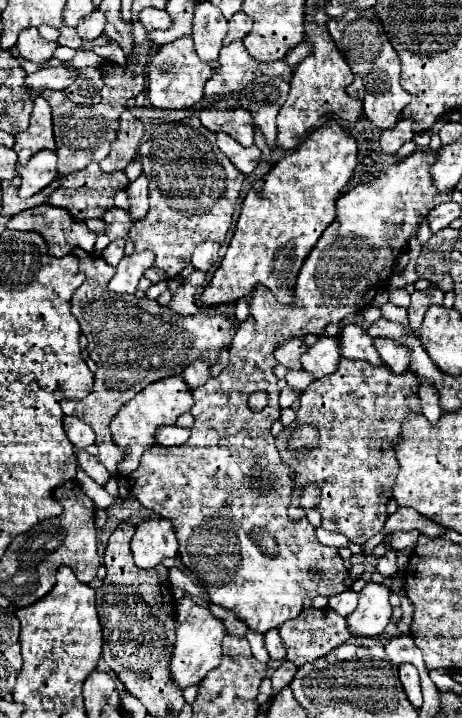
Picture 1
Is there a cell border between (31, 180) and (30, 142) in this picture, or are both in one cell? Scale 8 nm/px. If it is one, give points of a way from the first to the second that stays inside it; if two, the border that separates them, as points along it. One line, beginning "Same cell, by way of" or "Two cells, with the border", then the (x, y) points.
Two cells, with the border (17, 165), (26, 164), (40, 150), (48, 149), (55, 151)

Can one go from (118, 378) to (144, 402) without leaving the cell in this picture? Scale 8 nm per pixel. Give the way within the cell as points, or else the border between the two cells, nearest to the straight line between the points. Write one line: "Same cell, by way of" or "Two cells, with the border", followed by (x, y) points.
Two cells, with the border (116, 414), (136, 394), (143, 392), (144, 388), (147, 388), (150, 384), (161, 380)

